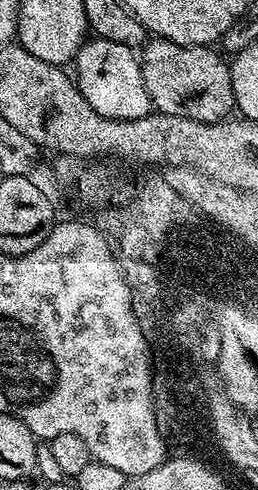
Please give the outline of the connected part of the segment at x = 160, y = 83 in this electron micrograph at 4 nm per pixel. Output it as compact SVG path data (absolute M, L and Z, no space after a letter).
M152 38L139 49L138 59L142 82L152 99L155 111L188 116L191 120L215 124L233 111L232 73L225 57L212 46L175 44L169 40Z

